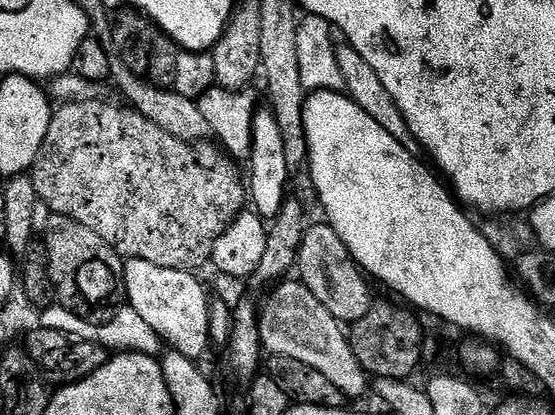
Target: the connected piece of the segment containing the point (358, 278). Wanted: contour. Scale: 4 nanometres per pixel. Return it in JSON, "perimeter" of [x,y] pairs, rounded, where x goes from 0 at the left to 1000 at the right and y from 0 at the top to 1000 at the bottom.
{"perimeter":[[[587,537],[562,540],[546,564],[546,590],[539,600],[539,636],[535,641],[537,675],[571,711],[571,730],[593,749],[613,778],[638,778],[665,759],[672,733],[663,670],[647,636],[629,614],[629,595],[614,586],[614,566],[600,557]]]}

